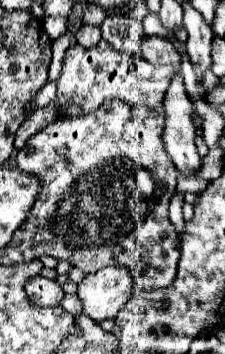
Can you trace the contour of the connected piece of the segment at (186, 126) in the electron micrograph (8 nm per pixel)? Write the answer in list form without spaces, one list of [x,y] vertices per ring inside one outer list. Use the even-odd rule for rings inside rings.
[[[176,75],[170,83],[170,89],[164,99],[166,111],[166,129],[162,133],[164,147],[168,155],[174,159],[176,169],[182,177],[192,177],[196,171],[202,169],[202,159],[196,151],[196,129],[192,125],[192,111],[194,105],[184,91],[184,81]]]

